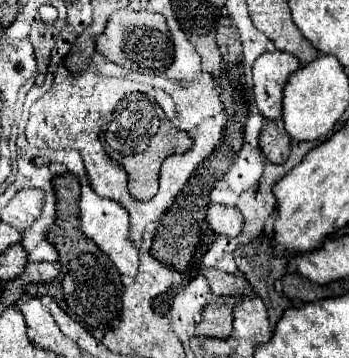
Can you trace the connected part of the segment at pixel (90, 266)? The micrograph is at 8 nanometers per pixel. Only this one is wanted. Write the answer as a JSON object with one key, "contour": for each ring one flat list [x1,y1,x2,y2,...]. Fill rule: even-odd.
{"contour":[[78,197,56,199,56,221,48,233,48,241,58,249,60,275,50,283,28,285,26,293,32,297,50,295,70,317,82,323,96,339,102,339,104,333,116,325,116,319,120,319,124,285,120,283,120,273,112,261,82,233,78,203],[90,321,98,321,98,325,90,325]]}

